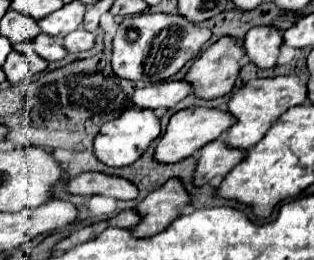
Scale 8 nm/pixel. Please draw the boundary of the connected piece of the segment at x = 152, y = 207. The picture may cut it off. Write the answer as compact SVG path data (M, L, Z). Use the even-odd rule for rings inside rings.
M169 179L135 207L141 221L131 229L131 233L135 237L149 237L167 229L167 225L179 217L179 207L189 205L189 199L191 197L179 179Z

